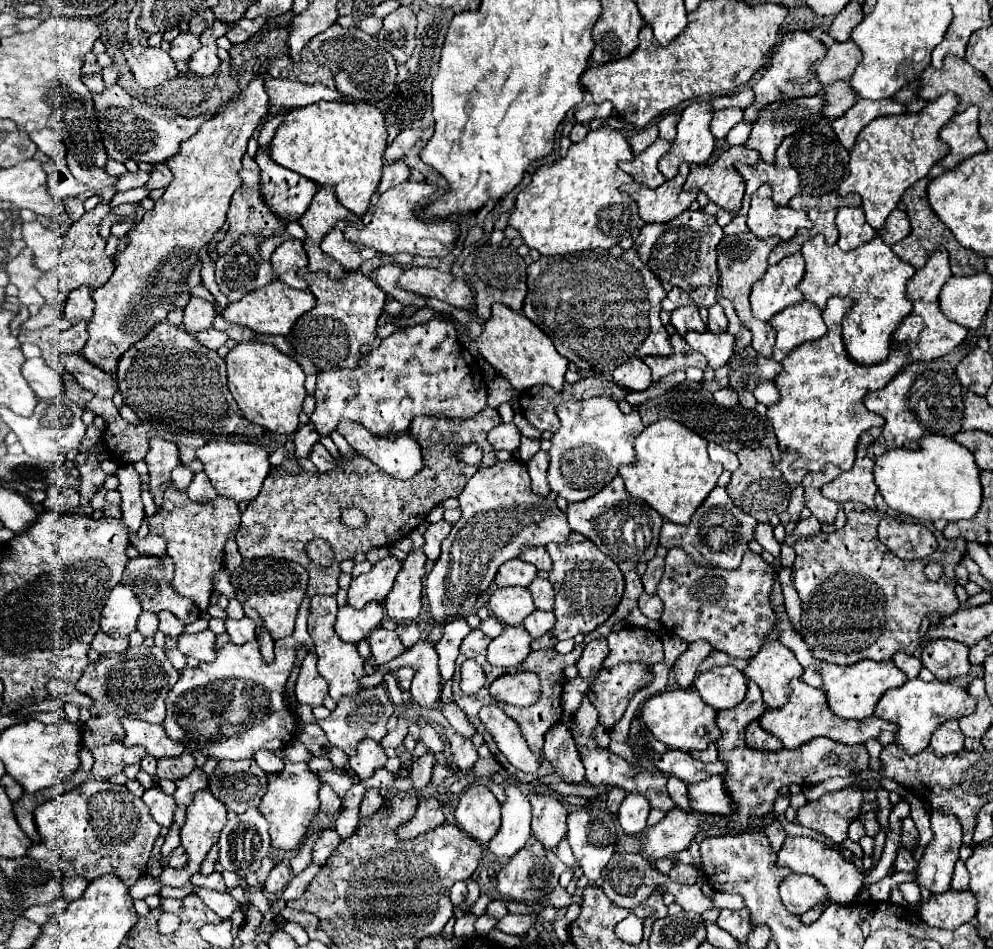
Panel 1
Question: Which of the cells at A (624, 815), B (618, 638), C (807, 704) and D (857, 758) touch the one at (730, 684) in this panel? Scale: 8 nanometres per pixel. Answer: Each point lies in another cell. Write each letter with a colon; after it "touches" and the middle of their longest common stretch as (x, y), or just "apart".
A: apart
B: apart
C: apart
D: touches (737, 703)

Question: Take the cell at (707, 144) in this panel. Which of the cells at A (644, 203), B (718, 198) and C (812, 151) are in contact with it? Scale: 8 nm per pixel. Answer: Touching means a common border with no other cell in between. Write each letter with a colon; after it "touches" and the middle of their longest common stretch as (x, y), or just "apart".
A: touches (678, 170)
B: touches (699, 164)
C: apart

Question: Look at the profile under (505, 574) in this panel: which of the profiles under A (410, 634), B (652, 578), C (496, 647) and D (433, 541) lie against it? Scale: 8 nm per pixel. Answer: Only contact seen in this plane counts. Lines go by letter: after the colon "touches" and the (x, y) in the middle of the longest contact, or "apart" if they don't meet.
A: apart
B: apart
C: apart
D: apart

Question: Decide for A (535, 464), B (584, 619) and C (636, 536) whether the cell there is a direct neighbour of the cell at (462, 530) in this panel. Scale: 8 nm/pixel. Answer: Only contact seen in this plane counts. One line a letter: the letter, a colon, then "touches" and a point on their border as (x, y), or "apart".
A: touches (530, 484)
B: touches (560, 542)
C: touches (568, 522)

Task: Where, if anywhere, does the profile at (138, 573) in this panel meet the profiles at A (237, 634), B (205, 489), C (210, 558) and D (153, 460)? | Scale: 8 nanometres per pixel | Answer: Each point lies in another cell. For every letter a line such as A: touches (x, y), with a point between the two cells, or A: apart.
A: apart
B: apart
C: touches (174, 588)
D: apart

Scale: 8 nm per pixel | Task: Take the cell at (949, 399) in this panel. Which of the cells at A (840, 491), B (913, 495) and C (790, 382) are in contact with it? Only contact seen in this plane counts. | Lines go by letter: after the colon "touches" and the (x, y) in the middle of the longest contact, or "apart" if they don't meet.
A: touches (866, 454)
B: touches (916, 448)
C: touches (879, 389)

